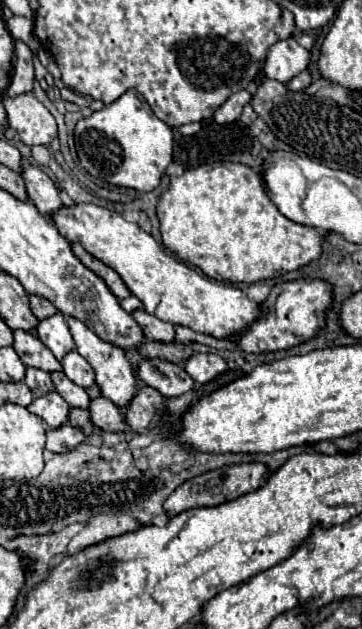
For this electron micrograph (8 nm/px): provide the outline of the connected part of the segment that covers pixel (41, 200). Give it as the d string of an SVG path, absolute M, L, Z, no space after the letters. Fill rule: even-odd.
M24 162L22 168L24 168L22 176L24 176L30 200L40 210L42 216L46 216L48 220L52 220L54 212L58 212L60 208L64 208L64 202L60 198L58 186L38 166L32 166L32 164Z

